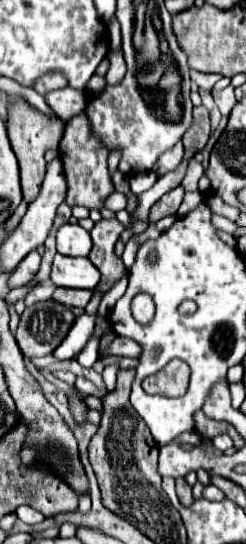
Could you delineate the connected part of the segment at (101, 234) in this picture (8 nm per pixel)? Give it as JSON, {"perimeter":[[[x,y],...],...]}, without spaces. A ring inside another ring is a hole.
{"perimeter":[[[101,219],[91,229],[93,249],[89,259],[101,273],[101,283],[97,285],[97,291],[101,293],[107,293],[127,273],[123,261],[115,255],[115,243],[123,229],[125,227],[117,219]]]}

